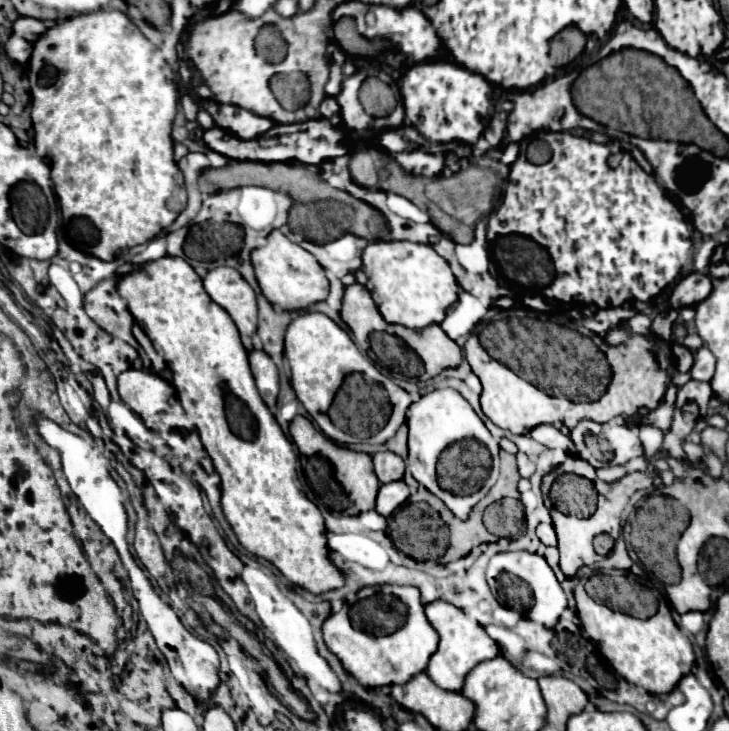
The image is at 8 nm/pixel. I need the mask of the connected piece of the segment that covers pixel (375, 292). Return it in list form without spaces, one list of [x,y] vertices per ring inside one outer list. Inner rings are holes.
[[[370,242],[362,252],[362,262],[368,276],[366,288],[384,320],[390,324],[418,330],[430,324],[440,324],[448,306],[458,298],[458,282],[448,262],[438,256],[432,246],[414,242]]]

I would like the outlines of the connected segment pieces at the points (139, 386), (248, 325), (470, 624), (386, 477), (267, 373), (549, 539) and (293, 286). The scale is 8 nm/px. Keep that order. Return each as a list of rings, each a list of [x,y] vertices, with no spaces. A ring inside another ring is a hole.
[[[130,368],[126,372],[122,372],[118,376],[118,392],[120,392],[120,398],[124,404],[130,406],[132,412],[136,412],[144,426],[154,430],[154,432],[168,432],[168,430],[184,430],[184,428],[192,428],[190,420],[186,418],[180,402],[178,402],[178,396],[174,392],[174,386],[170,382],[166,382],[164,378],[160,378],[158,374],[150,372],[150,370],[136,370],[136,368]]]
[[[218,266],[210,270],[204,278],[204,288],[210,298],[220,304],[242,336],[242,344],[246,350],[252,350],[252,334],[256,332],[256,294],[254,290],[242,280],[238,270],[228,266]]]
[[[436,600],[426,604],[426,616],[430,620],[430,624],[434,626],[434,630],[440,636],[440,644],[436,654],[430,658],[430,664],[426,668],[426,674],[444,690],[452,690],[452,692],[460,692],[464,686],[464,678],[468,676],[468,672],[484,662],[484,660],[492,660],[500,654],[498,644],[486,634],[486,630],[480,626],[476,618],[472,618],[470,614],[462,612],[460,608]]]
[[[376,452],[374,456],[374,472],[382,484],[402,480],[404,476],[404,460],[394,452]]]
[[[252,350],[250,352],[250,368],[252,368],[252,376],[256,380],[256,386],[258,386],[258,392],[260,392],[262,400],[268,406],[274,406],[276,396],[278,396],[276,364],[272,362],[272,358],[264,350]]]
[[[539,524],[536,528],[536,535],[544,545],[557,546],[557,537],[552,524]]]
[[[272,230],[268,236],[268,244],[252,250],[252,266],[256,270],[256,278],[262,294],[272,304],[282,306],[284,310],[300,310],[326,300],[328,296],[328,278],[320,262],[302,246],[290,242],[280,230]]]

